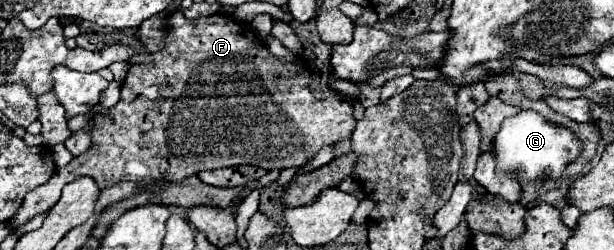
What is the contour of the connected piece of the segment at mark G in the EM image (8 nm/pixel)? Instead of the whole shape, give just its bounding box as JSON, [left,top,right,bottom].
[494,110,580,180]

